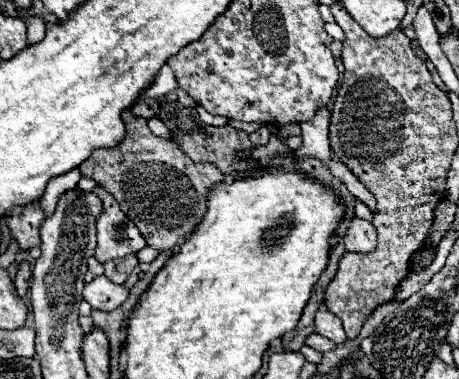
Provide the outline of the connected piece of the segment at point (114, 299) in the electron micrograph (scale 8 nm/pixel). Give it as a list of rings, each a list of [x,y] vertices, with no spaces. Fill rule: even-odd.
[[[106,275],[94,277],[84,287],[84,299],[100,311],[114,311],[128,299],[128,289],[124,285],[114,285]]]

